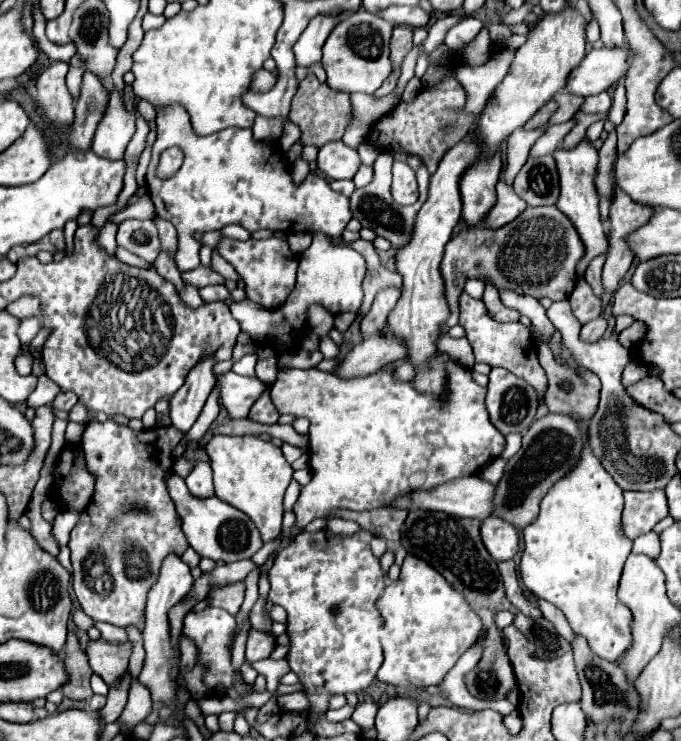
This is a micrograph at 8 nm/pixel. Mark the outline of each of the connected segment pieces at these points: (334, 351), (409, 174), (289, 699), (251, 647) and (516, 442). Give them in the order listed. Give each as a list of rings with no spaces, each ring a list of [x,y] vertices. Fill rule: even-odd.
[[[330,336],[320,338],[320,350],[322,350],[322,354],[326,354],[326,358],[336,358],[338,356],[338,346],[330,340]]]
[[[394,160],[392,198],[402,206],[414,204],[418,200],[418,184],[416,184],[414,170],[402,160]]]
[[[304,691],[281,695],[278,697],[277,701],[278,706],[282,712],[284,711],[308,712],[308,710],[310,709],[310,702]]]
[[[250,628],[248,640],[246,640],[246,660],[248,662],[264,660],[272,654],[272,650],[274,650],[274,638]]]
[[[508,434],[506,436],[506,452],[502,454],[502,458],[506,458],[506,460],[512,458],[514,452],[518,452],[520,444],[522,444],[522,434]]]

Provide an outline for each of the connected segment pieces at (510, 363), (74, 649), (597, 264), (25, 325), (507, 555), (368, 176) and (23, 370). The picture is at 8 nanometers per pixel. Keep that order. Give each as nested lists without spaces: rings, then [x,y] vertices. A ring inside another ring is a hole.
[[[466,292],[460,294],[460,326],[466,328],[466,338],[470,346],[474,348],[476,362],[484,362],[488,366],[502,366],[516,376],[522,376],[528,384],[532,384],[540,396],[544,398],[546,392],[546,374],[542,372],[542,366],[538,364],[536,358],[536,342],[530,336],[530,330],[522,326],[520,322],[510,322],[502,324],[490,318],[486,306],[482,300],[470,298]]]
[[[68,632],[68,642],[64,644],[64,654],[66,654],[66,668],[70,672],[70,682],[62,688],[64,696],[70,700],[90,700],[94,696],[94,692],[90,688],[92,668],[88,664],[86,654],[80,650],[80,644],[78,644],[74,632]]]
[[[598,256],[598,258],[594,258],[592,262],[590,262],[590,266],[588,266],[588,270],[586,270],[586,282],[592,286],[592,290],[594,290],[594,294],[600,298],[602,296],[602,292],[604,292],[604,286],[602,286],[602,266],[604,266],[604,258],[606,256]]]
[[[26,318],[20,322],[20,328],[18,328],[18,336],[20,336],[20,342],[24,346],[30,346],[30,342],[34,340],[34,336],[38,334],[38,320],[34,318]]]
[[[498,516],[486,518],[480,526],[480,534],[482,534],[482,542],[486,550],[498,562],[510,560],[518,552],[520,538],[516,528]]]
[[[362,164],[362,166],[358,168],[358,172],[356,172],[356,176],[354,176],[352,180],[354,180],[354,184],[356,184],[356,186],[366,186],[368,182],[372,182],[372,176],[374,176],[372,166]]]
[[[20,352],[14,364],[16,364],[16,372],[18,372],[18,374],[22,374],[22,376],[26,376],[26,374],[30,374],[30,372],[32,372],[34,354],[24,354],[24,352]]]

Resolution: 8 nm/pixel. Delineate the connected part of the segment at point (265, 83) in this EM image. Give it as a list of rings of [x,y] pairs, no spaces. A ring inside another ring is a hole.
[[[260,70],[256,72],[254,76],[254,84],[252,84],[252,90],[268,90],[274,86],[274,78],[276,78],[276,72],[268,72],[268,70]]]

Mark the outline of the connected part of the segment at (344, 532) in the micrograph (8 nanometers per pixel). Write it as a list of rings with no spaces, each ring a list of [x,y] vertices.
[[[330,518],[328,530],[334,534],[340,534],[340,536],[350,536],[350,534],[356,534],[360,530],[360,524],[352,522],[352,520],[344,520],[344,518]]]

